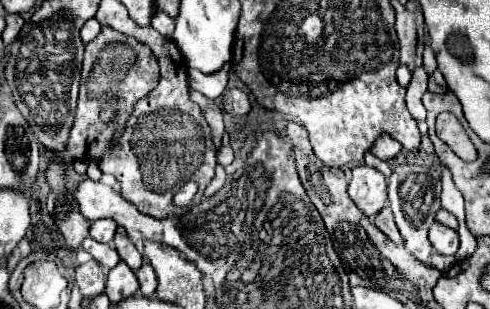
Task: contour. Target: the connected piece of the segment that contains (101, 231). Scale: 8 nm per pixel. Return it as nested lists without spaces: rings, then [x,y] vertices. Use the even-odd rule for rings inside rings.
[[[99,219],[91,225],[91,237],[99,243],[111,243],[115,237],[115,229],[117,223],[113,223],[113,219]]]

